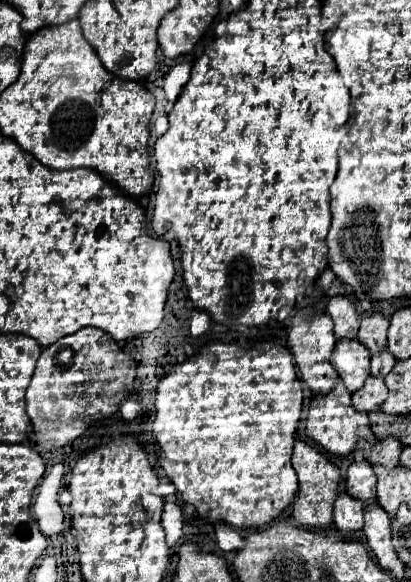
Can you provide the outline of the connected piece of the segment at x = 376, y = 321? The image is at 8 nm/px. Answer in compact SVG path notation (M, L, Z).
M365 314L361 316L361 330L357 340L361 340L361 344L371 352L371 356L375 356L387 348L387 328L389 320L383 314Z

